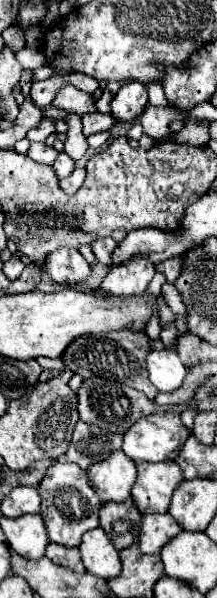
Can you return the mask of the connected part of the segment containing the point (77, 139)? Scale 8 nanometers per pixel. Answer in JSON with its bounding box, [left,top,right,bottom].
[63,115,89,161]

